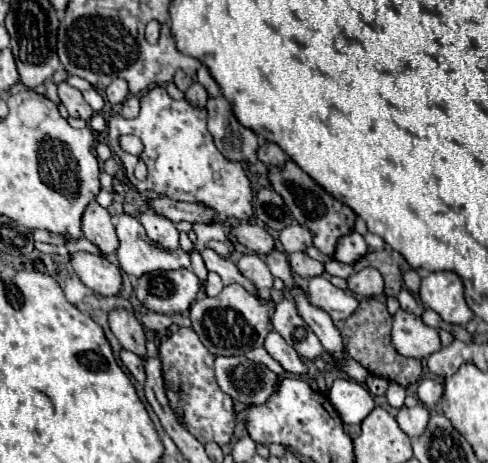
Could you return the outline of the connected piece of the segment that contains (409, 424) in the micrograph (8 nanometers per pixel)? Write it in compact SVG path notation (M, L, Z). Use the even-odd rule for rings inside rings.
M418 402L414 408L406 408L402 406L398 416L396 416L400 428L410 436L410 438L416 438L416 436L422 436L426 426L428 426L428 420L430 420L430 410Z

